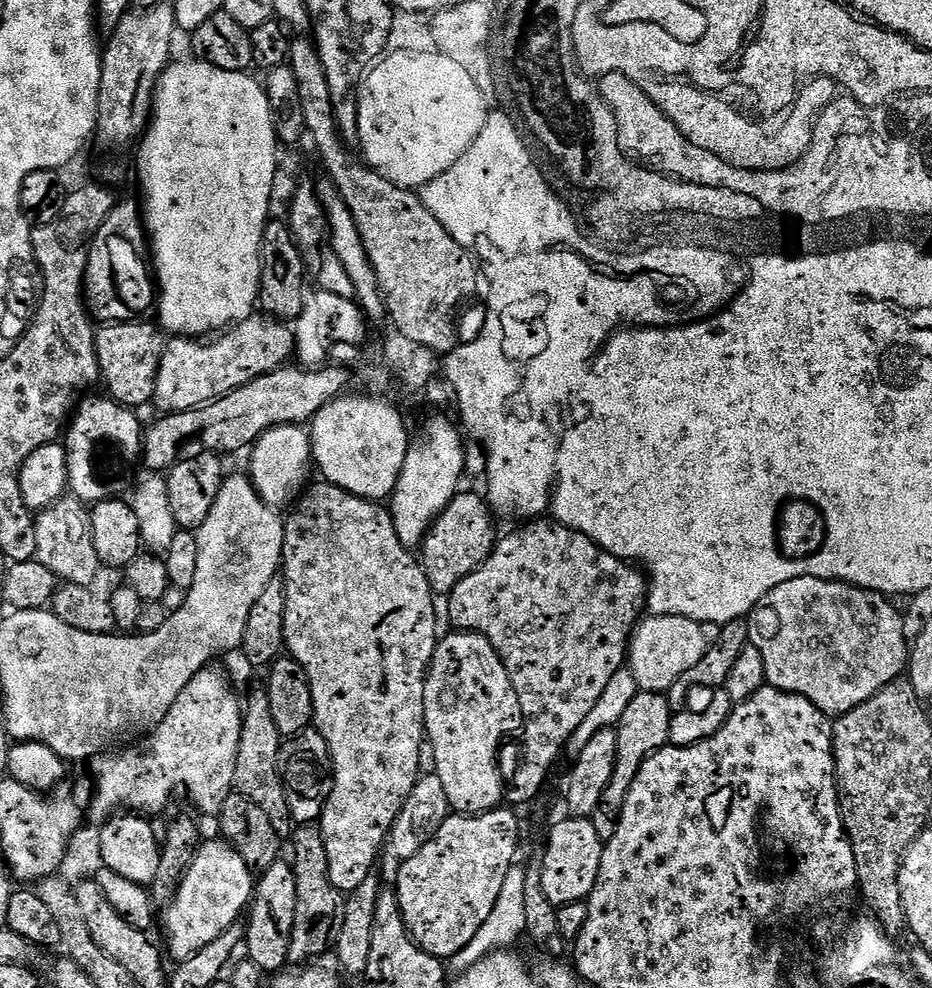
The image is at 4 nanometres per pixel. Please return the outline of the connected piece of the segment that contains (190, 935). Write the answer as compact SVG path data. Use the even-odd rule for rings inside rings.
M215 838L207 844L201 843L196 850L196 856L192 860L192 864L188 868L188 872L184 875L180 882L180 887L176 889L176 895L172 897L168 908L168 948L166 944L166 952L169 957L173 956L176 962L194 958L194 954L198 954L198 950L202 950L202 946L210 946L210 942L214 942L214 938L218 938L229 928L231 924L237 923L245 915L246 909L249 907L250 901L254 895L254 873L252 869L246 866L246 862L240 857L240 853L223 838Z

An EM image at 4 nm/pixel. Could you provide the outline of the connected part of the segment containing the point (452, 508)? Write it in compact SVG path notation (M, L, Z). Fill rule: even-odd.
M464 490L451 500L449 506L432 523L420 547L420 561L435 595L451 595L454 586L462 578L476 572L493 552L498 543L493 516L493 509L481 493L478 495Z

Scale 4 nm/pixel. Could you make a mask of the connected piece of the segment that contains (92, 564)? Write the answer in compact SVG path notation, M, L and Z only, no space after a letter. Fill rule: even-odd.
M71 494L61 496L52 505L36 516L38 530L38 550L35 560L55 573L57 579L65 584L92 586L97 582L96 575L102 571L98 550L94 550L92 533L92 513L89 505Z

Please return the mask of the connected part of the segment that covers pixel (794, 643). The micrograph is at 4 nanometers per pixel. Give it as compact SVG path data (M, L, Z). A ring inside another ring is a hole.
M803 576L794 578L790 582L782 582L782 586L770 590L770 594L766 594L766 598L762 598L762 602L758 602L756 609L747 617L750 642L762 654L762 662L766 662L767 683L783 692L792 692L796 696L806 698L811 704L818 706L818 710L822 710L829 718L844 716L850 710L854 710L854 706L866 702L890 682L901 679L908 667L910 641L903 634L901 609L896 609L892 604L895 603L880 592L859 588L857 584L844 584L840 580L823 580L813 576Z

